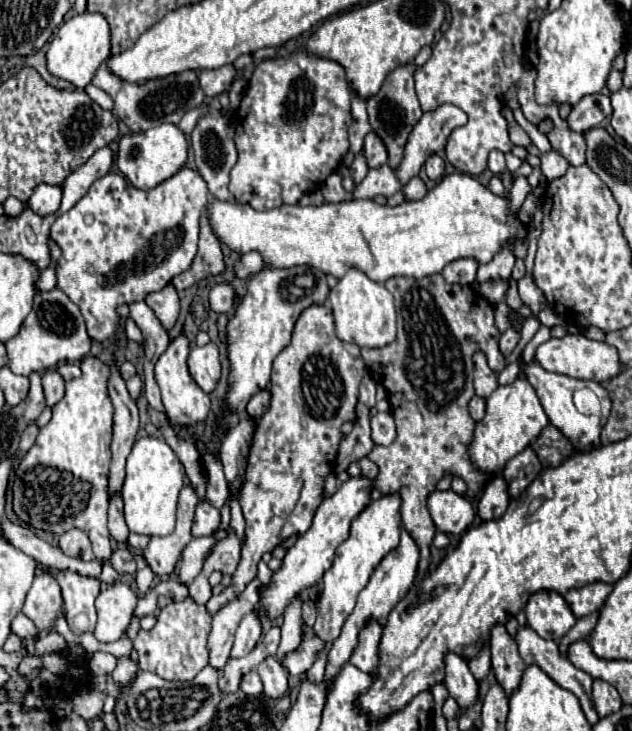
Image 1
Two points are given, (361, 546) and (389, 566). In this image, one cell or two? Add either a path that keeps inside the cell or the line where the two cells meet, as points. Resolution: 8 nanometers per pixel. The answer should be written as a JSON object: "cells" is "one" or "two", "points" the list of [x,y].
{"cells":"two","points":[[355,609],[361,590],[369,582],[369,578],[379,565],[379,562],[399,545],[400,527],[402,525]]}

